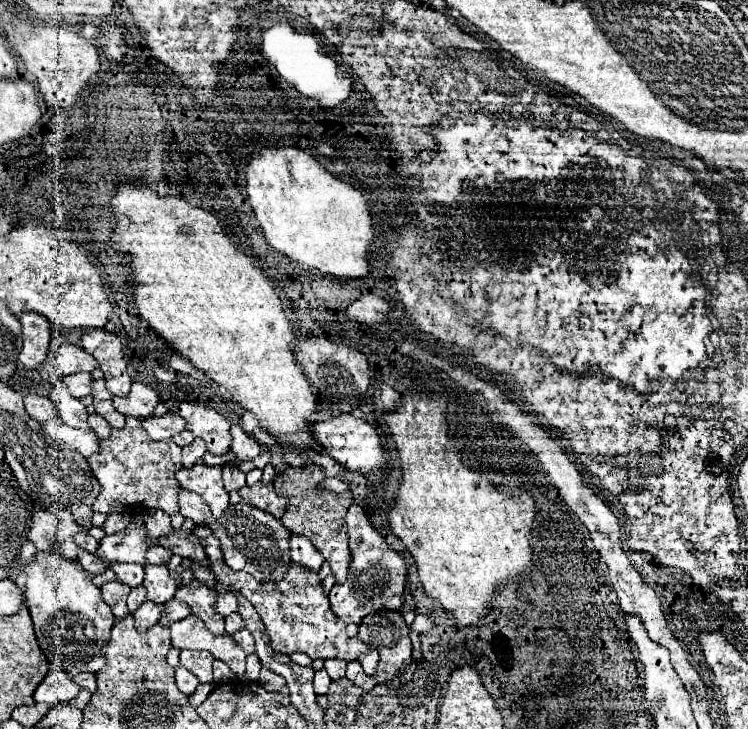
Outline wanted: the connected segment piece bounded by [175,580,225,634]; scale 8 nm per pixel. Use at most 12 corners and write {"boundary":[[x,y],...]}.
{"boundary":[[193,580],[175,598],[189,604],[213,634],[225,634],[217,596]]}

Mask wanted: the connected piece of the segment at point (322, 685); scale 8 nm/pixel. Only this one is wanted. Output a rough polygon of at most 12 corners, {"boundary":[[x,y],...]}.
{"boundary":[[325,670],[315,672],[313,688],[327,694],[331,678]]}

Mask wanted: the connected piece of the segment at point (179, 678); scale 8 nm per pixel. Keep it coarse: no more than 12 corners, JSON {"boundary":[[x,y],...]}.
{"boundary":[[175,668],[175,684],[191,696],[199,680],[187,668]]}

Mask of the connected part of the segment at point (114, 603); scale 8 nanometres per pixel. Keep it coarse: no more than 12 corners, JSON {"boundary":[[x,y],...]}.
{"boundary":[[121,582],[101,586],[105,604],[123,620],[131,588]]}

